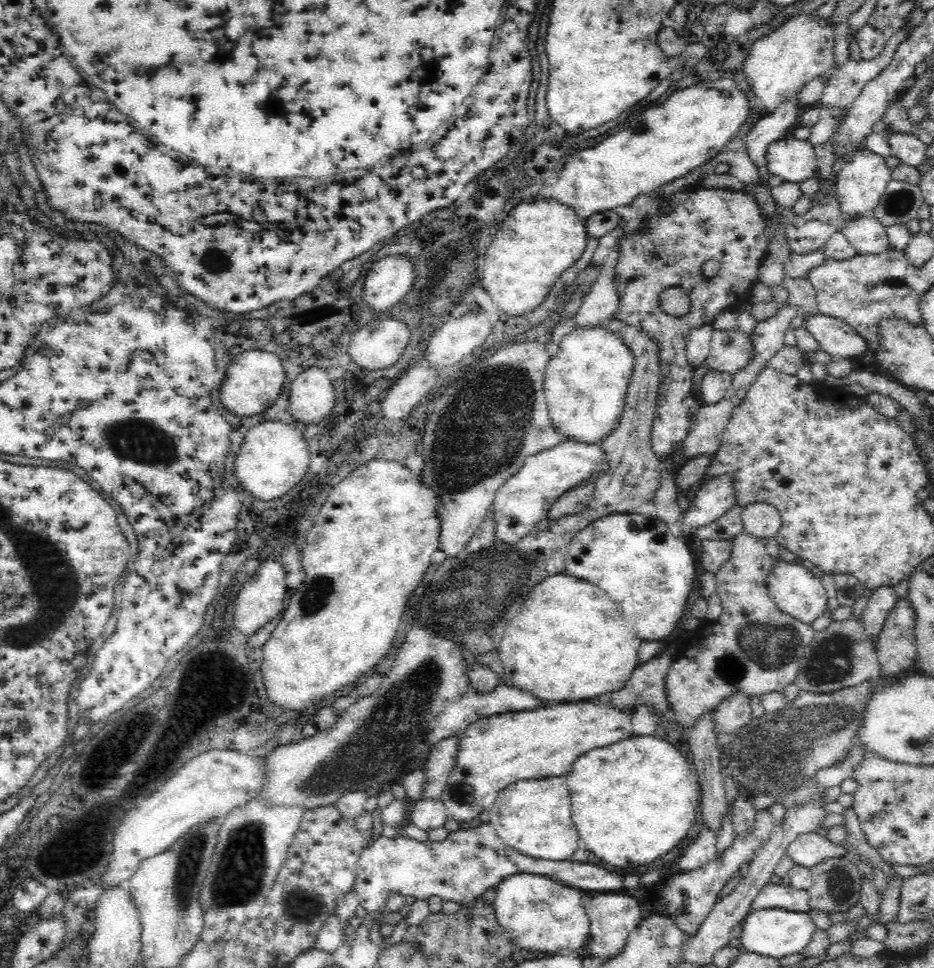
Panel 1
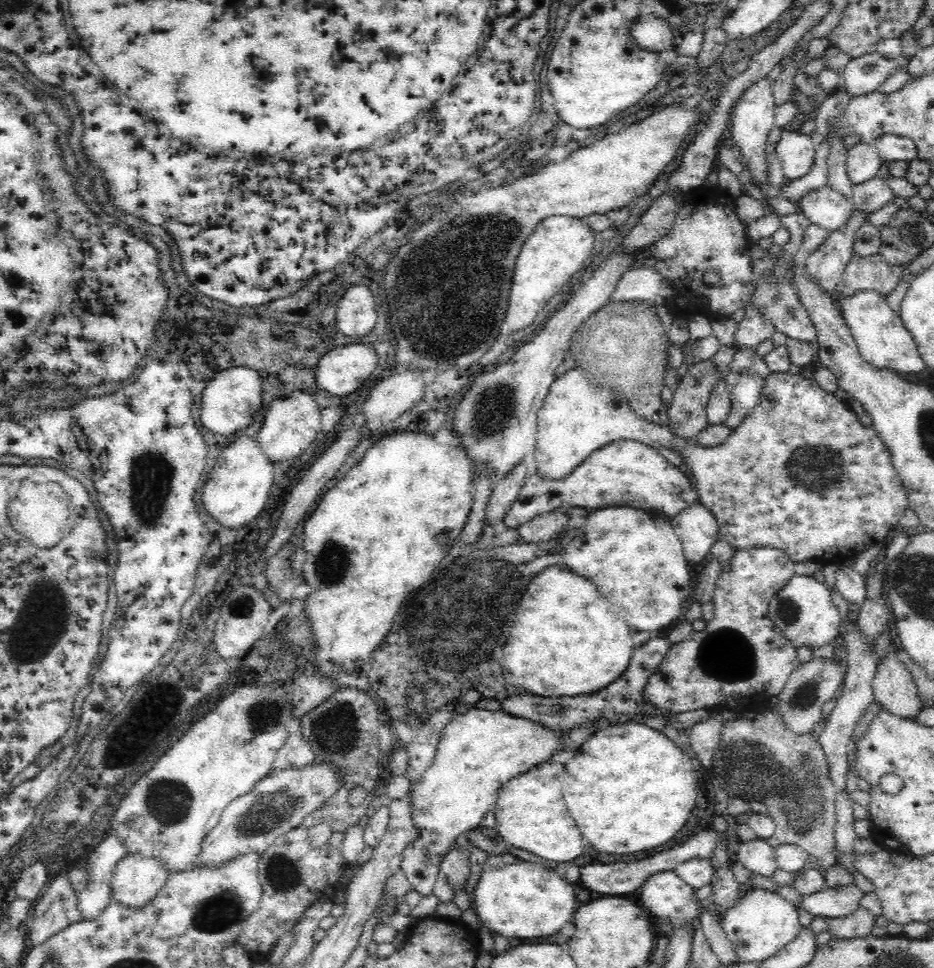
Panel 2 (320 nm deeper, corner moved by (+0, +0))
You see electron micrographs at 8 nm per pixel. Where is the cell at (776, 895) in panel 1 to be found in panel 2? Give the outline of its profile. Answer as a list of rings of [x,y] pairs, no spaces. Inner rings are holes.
[[[856,885],[846,886],[840,889],[827,889],[816,892],[810,896],[802,895],[802,900],[797,909],[808,912],[816,918],[834,919],[840,916],[848,916],[854,910],[858,910],[860,898],[864,893]]]

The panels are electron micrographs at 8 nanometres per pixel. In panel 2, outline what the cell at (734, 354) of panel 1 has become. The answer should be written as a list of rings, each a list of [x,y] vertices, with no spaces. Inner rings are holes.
[[[713,357],[707,359],[700,359],[688,368],[685,376],[680,380],[678,390],[675,393],[672,407],[668,410],[669,417],[668,428],[670,431],[676,433],[687,439],[693,440],[695,436],[706,426],[708,426],[706,408],[712,390],[717,383],[723,379],[720,367],[716,365]]]

